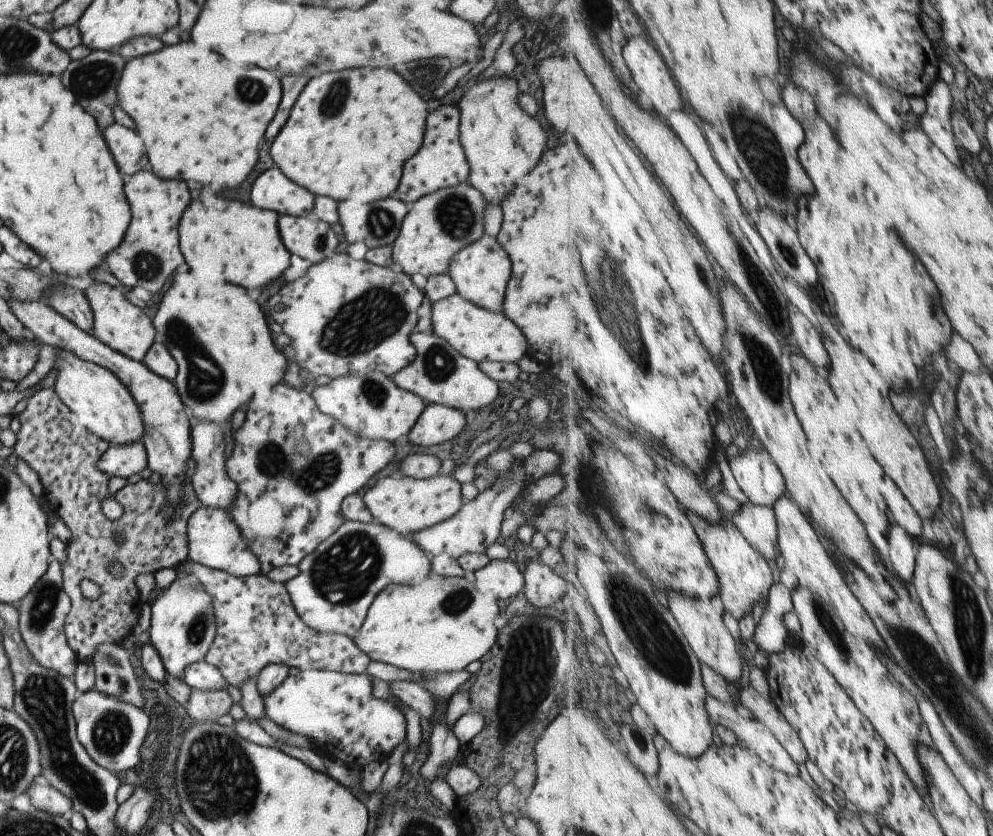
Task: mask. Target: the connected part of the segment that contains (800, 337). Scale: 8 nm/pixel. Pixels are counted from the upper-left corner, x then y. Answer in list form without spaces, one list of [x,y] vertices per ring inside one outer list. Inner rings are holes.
[[[789,303],[788,311],[790,312],[792,326],[791,334],[802,354],[810,361],[813,360],[813,364],[817,364],[817,368],[827,368],[831,364],[831,360],[829,360],[827,348],[821,340],[821,334],[813,326],[813,322],[791,303]]]

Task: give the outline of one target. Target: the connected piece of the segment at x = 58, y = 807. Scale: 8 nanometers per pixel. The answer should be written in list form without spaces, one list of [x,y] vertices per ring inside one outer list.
[[[32,786],[27,790],[29,802],[34,806],[36,813],[44,812],[49,815],[69,816],[71,814],[71,800],[50,786]]]

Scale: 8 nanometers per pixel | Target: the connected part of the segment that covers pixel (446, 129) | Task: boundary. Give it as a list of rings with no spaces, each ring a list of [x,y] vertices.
[[[441,106],[435,114],[427,116],[427,128],[423,136],[423,146],[417,150],[413,158],[403,164],[403,172],[399,178],[399,188],[393,196],[405,204],[412,203],[420,196],[439,191],[440,188],[450,187],[457,183],[467,182],[467,161],[463,158],[463,150],[457,138],[458,112],[455,106]]]

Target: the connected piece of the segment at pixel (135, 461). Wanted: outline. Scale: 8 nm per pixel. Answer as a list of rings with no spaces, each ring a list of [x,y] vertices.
[[[142,442],[109,444],[98,458],[97,468],[109,476],[127,478],[147,467],[146,452]]]

